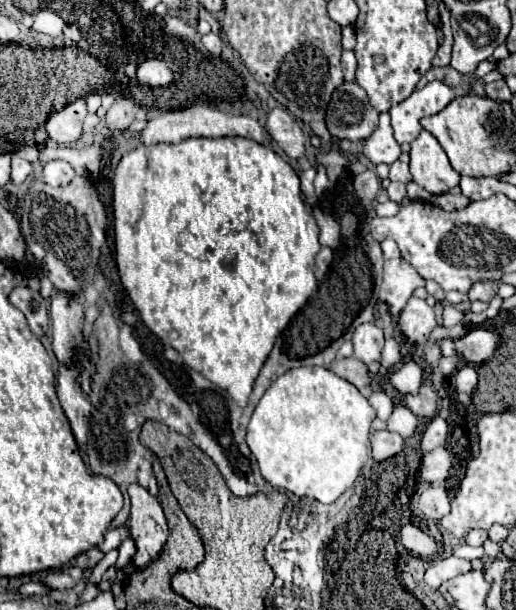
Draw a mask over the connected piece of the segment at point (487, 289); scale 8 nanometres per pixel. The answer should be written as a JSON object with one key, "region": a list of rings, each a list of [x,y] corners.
{"region":[[[481,280],[477,284],[471,286],[469,290],[469,300],[475,302],[475,300],[481,300],[481,302],[491,302],[495,298],[495,288],[489,280]]]}

